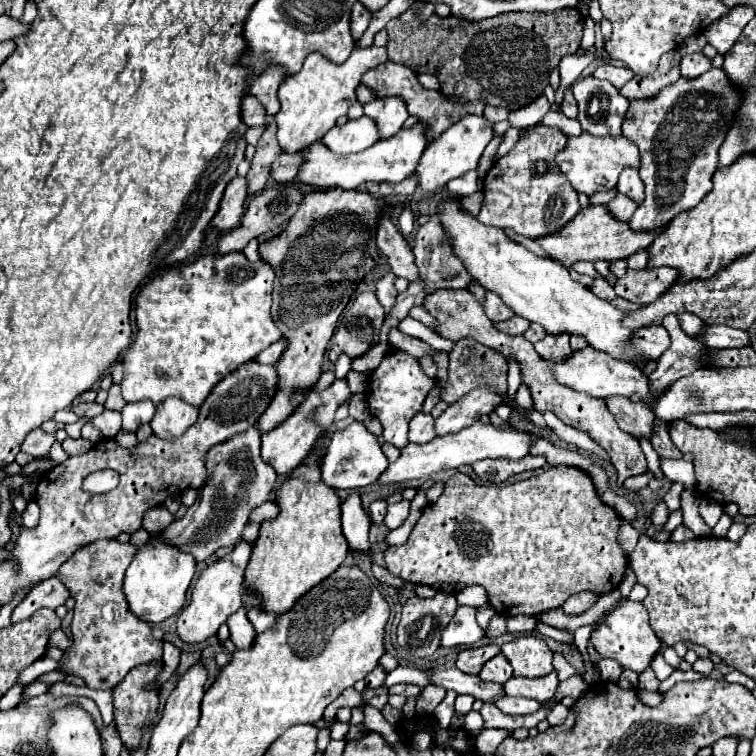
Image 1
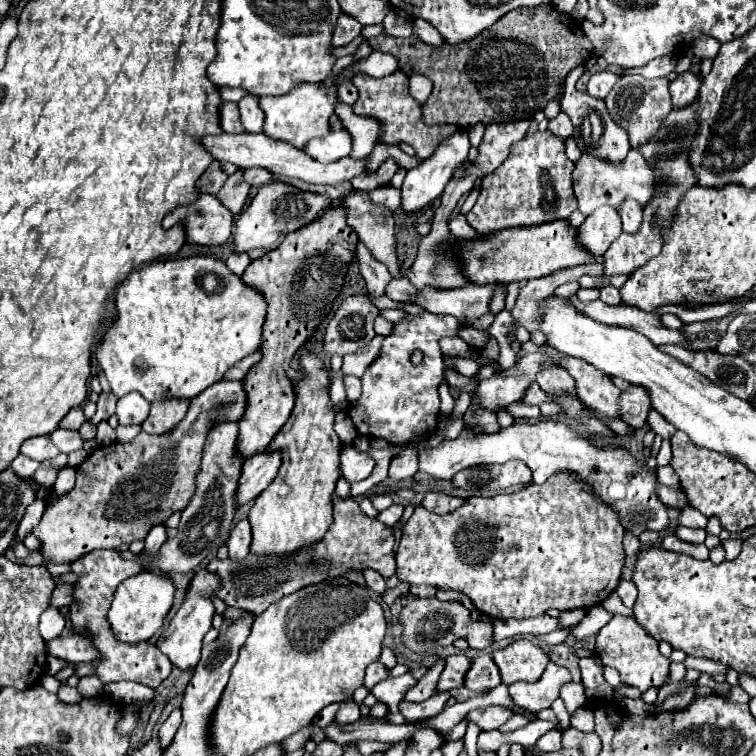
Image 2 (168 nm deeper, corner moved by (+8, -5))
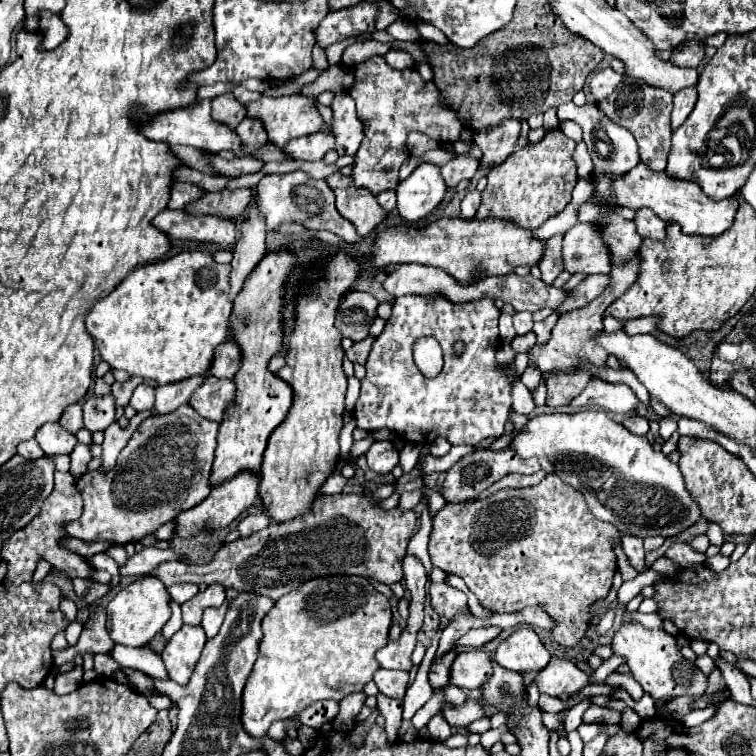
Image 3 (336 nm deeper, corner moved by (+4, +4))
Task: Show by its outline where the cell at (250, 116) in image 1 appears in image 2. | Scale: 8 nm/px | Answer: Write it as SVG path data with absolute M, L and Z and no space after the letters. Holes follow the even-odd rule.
M224 102L224 104L220 104L220 126L222 126L224 132L230 132L230 134L244 132L244 128L240 126L238 104L234 104L234 102Z

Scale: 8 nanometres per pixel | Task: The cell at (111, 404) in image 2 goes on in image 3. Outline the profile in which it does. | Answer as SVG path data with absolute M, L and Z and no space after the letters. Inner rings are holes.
M130 377L130 379L124 381L124 383L114 383L114 385L112 385L112 397L116 399L116 405L118 405L118 407L128 405L134 387L140 385L140 383L142 383L142 379L134 379L134 377Z

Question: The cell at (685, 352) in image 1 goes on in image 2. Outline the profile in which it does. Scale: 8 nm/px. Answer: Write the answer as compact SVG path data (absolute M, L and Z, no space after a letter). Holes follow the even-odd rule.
M630 386L620 394L620 420L632 428L642 428L650 412L650 400L644 394L644 388Z

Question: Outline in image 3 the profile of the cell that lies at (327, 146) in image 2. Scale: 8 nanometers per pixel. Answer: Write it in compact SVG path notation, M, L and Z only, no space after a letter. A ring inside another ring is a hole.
M318 131L312 135L304 135L300 139L292 139L292 143L282 147L282 151L288 151L292 159L302 161L320 161L332 149L336 149L336 137L332 131Z

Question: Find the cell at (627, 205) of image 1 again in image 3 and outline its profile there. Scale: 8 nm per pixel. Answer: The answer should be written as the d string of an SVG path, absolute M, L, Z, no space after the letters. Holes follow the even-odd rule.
M576 223L564 235L564 269L570 273L608 273L610 271L610 249L602 239L602 227L598 223Z

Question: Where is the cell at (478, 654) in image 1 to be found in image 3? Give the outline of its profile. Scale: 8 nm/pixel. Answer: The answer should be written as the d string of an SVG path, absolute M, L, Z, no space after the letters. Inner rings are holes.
M450 651L448 655L444 655L432 663L428 679L434 689L442 689L450 683L450 667L452 667L452 661L456 659L456 655L458 655L456 651Z

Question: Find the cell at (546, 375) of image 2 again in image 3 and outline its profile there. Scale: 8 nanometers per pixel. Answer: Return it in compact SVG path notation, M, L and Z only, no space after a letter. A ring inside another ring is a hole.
M584 367L570 371L570 373L548 375L546 377L546 389L548 389L546 405L550 405L550 407L568 405L576 395L580 395L586 389L590 379L592 379L592 373Z

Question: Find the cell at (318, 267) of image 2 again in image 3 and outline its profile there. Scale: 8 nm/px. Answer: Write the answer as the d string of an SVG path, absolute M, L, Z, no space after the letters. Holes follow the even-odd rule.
M280 249L280 251L266 253L264 259L244 279L244 287L238 293L238 297L234 299L236 315L232 315L232 331L236 331L234 341L238 341L240 347L244 349L244 365L234 377L236 403L226 411L226 417L224 417L220 431L218 431L216 459L214 459L214 467L212 467L212 485L218 485L218 483L230 479L240 469L258 471L270 433L280 425L280 421L288 415L288 411L292 407L292 387L284 379L276 379L276 375L268 369L268 363L282 349L282 341L284 341L284 293L286 293L286 283L288 283L290 273L292 273L296 263L298 263L298 253L292 249Z

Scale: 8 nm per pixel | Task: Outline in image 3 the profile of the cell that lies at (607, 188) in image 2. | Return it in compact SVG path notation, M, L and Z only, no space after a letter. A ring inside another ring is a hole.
M638 163L634 169L630 169L624 175L616 175L616 179L610 177L610 195L604 197L600 193L592 193L588 203L592 205L602 205L604 201L614 201L616 205L624 205L630 209L640 209L640 207L650 207L660 219L666 223L678 223L684 233L688 235L720 235L732 225L734 213L736 213L736 199L728 197L722 201L714 201L704 191L684 179L670 177L666 171L652 171L646 163Z

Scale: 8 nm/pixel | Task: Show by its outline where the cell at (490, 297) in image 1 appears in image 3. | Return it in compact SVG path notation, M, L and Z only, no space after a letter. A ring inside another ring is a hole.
M514 313L514 329L518 335L524 335L528 331L532 331L534 325L532 313Z

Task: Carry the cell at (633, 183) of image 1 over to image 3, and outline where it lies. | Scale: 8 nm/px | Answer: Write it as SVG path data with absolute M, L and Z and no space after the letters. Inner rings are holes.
M648 207L638 209L632 221L634 221L636 231L638 231L640 237L664 239L664 235L666 235L666 223L656 213L652 213Z

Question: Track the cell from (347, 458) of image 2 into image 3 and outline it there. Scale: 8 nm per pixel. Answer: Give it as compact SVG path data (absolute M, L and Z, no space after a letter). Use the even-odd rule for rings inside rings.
M374 441L366 453L366 459L372 471L386 475L398 463L398 451L390 441Z

